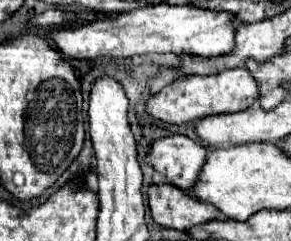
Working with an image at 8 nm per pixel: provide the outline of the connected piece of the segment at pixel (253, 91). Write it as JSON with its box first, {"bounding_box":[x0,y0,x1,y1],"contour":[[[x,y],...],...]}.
{"bounding_box":[147,67,259,123],"contour":[[[245,67],[237,69],[227,69],[217,75],[187,75],[171,85],[163,87],[157,95],[153,95],[147,101],[147,111],[167,123],[189,123],[189,121],[199,121],[209,115],[219,115],[219,113],[235,113],[235,111],[245,111],[253,103],[259,101],[259,85],[253,79],[253,75]]]}

